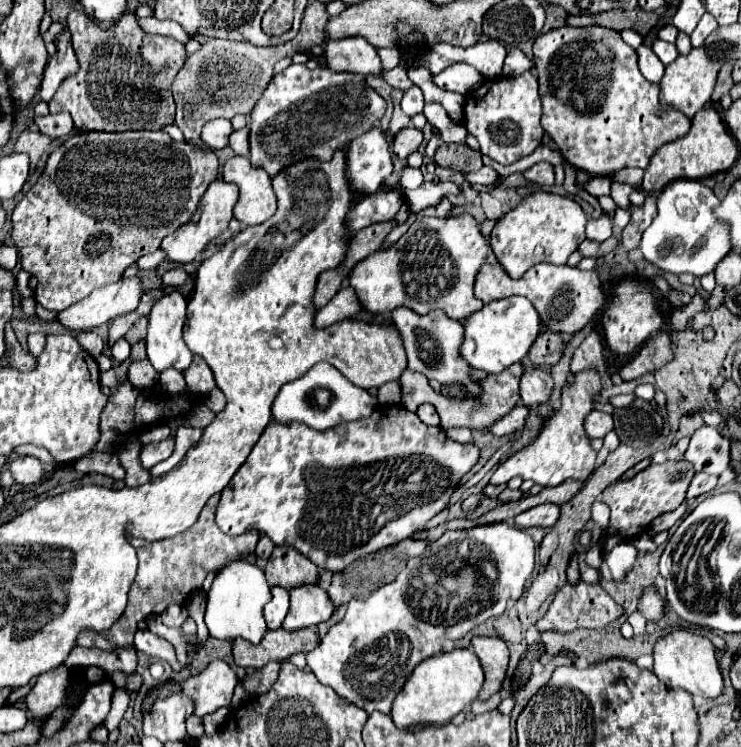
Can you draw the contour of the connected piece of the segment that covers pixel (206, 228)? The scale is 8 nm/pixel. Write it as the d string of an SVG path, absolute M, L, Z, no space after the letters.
M221 178L213 180L209 184L207 192L203 194L203 198L199 202L199 208L193 214L193 218L187 224L183 224L183 228L177 228L171 236L163 238L161 250L167 254L167 260L171 260L171 262L193 262L195 256L205 248L205 244L209 240L217 238L227 228L227 224L231 222L233 206L235 206L235 200L239 196L237 192L239 192L239 188L231 182L223 182Z

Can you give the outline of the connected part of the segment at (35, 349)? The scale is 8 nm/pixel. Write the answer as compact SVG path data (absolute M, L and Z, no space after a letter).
M29 334L27 346L29 346L29 352L33 356L39 356L43 352L43 346L45 346L45 336L43 334Z

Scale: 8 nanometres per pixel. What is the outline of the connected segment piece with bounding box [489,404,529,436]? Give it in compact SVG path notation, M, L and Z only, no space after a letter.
M517 404L515 410L511 410L511 414L507 414L501 422L497 422L495 426L491 426L489 430L497 436L505 436L505 434L513 434L517 430L521 430L527 422L527 416L529 416L529 410L525 404Z

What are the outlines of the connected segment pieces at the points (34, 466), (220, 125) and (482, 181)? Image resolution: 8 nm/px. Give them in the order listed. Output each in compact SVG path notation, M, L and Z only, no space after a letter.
M19 456L17 460L13 460L9 470L11 470L15 482L21 484L23 488L35 488L45 474L41 462L33 456Z
M215 118L215 120L209 120L209 122L203 126L201 140L203 140L211 150L219 150L219 148L225 148L225 146L227 146L231 132L233 132L233 128L231 128L231 122L229 122L229 120L225 120L225 118Z
M483 166L477 172L465 172L463 176L465 176L467 182L479 184L479 186L491 186L497 180L497 172L493 168L489 168L489 166Z

